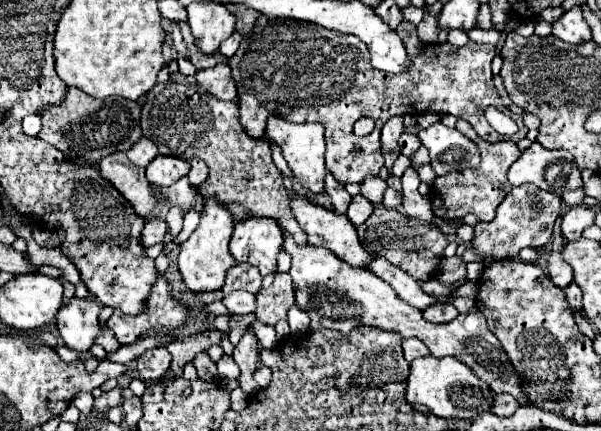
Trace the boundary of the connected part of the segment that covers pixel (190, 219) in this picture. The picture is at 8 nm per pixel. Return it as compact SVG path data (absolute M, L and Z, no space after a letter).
M190 208L190 210L186 212L186 216L184 216L184 228L182 228L182 232L180 232L174 240L176 240L178 244L180 244L180 242L184 242L184 240L192 234L192 230L196 230L198 220L200 220L200 212L198 212L196 208Z

